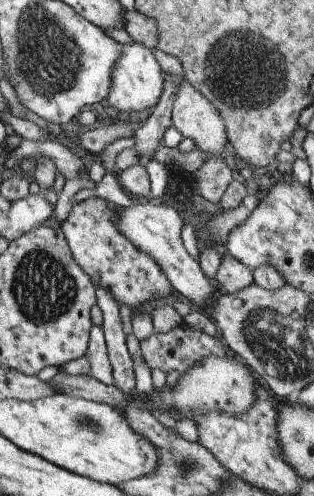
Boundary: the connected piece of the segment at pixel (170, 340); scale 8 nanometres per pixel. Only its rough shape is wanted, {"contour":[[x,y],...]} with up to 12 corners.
{"contour":[[187,325],[139,341],[150,370],[176,370],[228,351]]}

